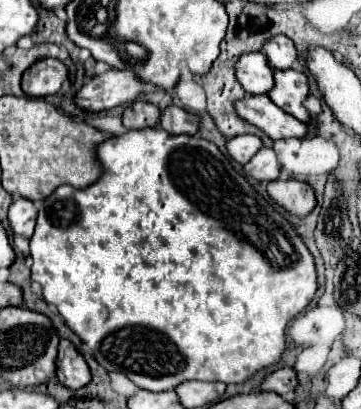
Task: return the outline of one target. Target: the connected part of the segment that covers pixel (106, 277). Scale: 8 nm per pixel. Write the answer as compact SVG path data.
M163 128L129 130L121 136L105 140L103 146L97 148L97 156L103 166L101 178L81 190L73 186L59 186L39 206L35 234L31 236L31 278L43 286L45 302L57 306L65 324L93 350L95 360L107 372L123 372L133 384L149 392L175 390L187 380L243 384L259 370L277 364L285 350L287 324L309 306L319 286L315 260L295 226L277 212L241 172L233 168L231 160L213 142L199 136L173 136Z

